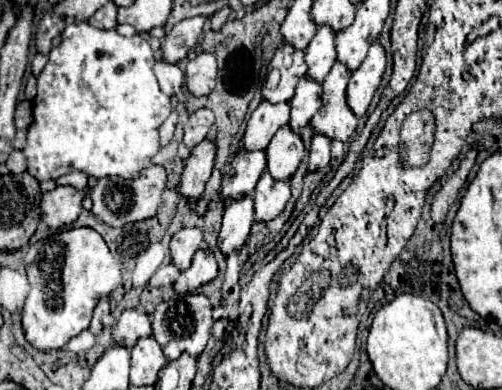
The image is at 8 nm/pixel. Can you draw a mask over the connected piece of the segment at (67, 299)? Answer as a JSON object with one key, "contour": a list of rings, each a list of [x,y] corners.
{"contour":[[[72,228],[36,242],[28,248],[24,266],[32,286],[22,310],[22,326],[26,340],[38,350],[58,350],[86,330],[94,306],[120,284],[120,264],[94,228]]]}

